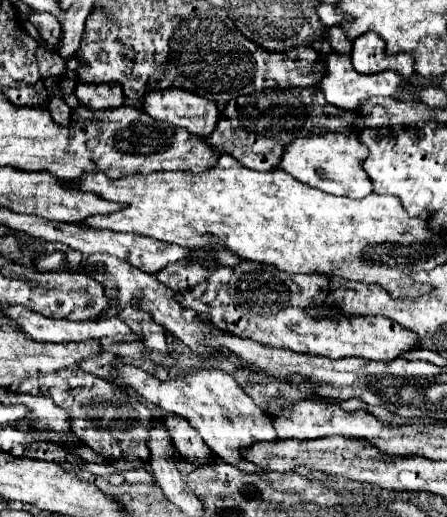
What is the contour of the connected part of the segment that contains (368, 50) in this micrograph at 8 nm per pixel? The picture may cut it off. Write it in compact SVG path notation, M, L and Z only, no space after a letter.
M366 32L354 40L350 58L360 74L378 74L382 70L396 70L402 78L414 74L414 58L410 54L386 54L386 44L374 32Z

